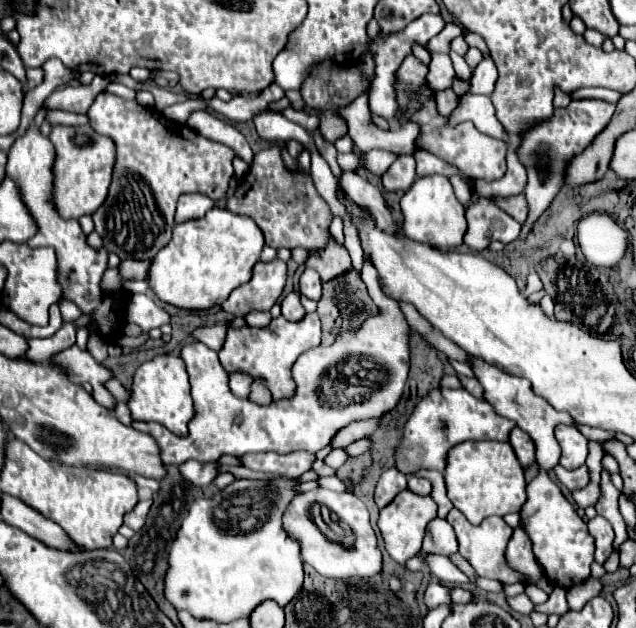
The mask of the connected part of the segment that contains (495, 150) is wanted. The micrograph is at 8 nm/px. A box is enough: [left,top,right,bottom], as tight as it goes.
[411,102,507,180]

